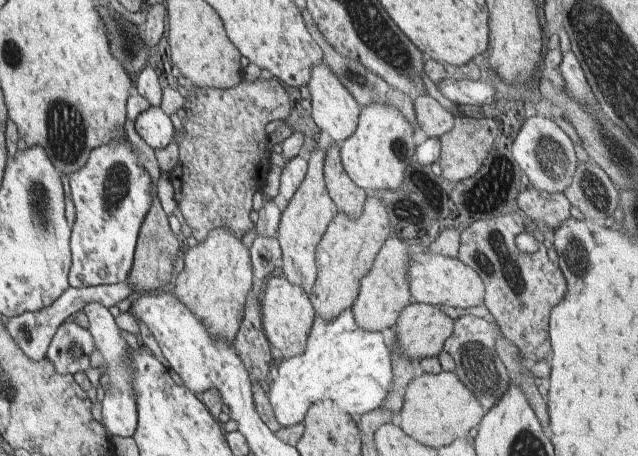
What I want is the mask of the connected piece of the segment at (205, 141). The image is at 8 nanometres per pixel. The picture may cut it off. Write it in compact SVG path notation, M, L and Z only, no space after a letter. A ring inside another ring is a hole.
M258 77L253 82L242 80L239 84L232 86L228 89L218 89L213 87L207 87L205 89L198 87L197 85L189 84L189 96L184 99L184 110L186 112L185 118L182 120L183 125L183 135L176 133L174 136L175 142L179 147L179 161L176 166L169 173L169 180L174 188L174 198L181 210L185 222L191 228L191 234L196 238L200 243L203 241L211 231L215 229L228 229L231 231L237 238L241 239L249 230L254 227L255 224L255 215L252 210L253 206L253 196L255 192L262 192L266 184L267 173L271 166L270 161L270 152L267 149L267 142L270 138L269 133L265 131L267 124L271 124L273 120L283 120L283 121L292 121L296 119L296 109L292 105L291 100L289 99L289 94L285 91L283 83L276 79L275 77L270 79L265 79Z

